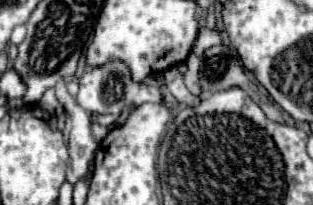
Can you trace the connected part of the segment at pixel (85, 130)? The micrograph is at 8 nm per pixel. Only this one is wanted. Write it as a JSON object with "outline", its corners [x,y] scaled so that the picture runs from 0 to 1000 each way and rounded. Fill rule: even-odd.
{"outline":[[[208,395],[182,405],[176,424],[188,502],[208,522],[214,551],[214,600],[208,600],[208,698],[220,737],[220,815],[214,815],[214,873],[240,893],[246,873],[278,854],[278,795],[297,776],[310,737],[310,688],[297,678],[291,649],[291,600],[284,600],[284,551],[240,502],[240,483],[220,463]]]}

